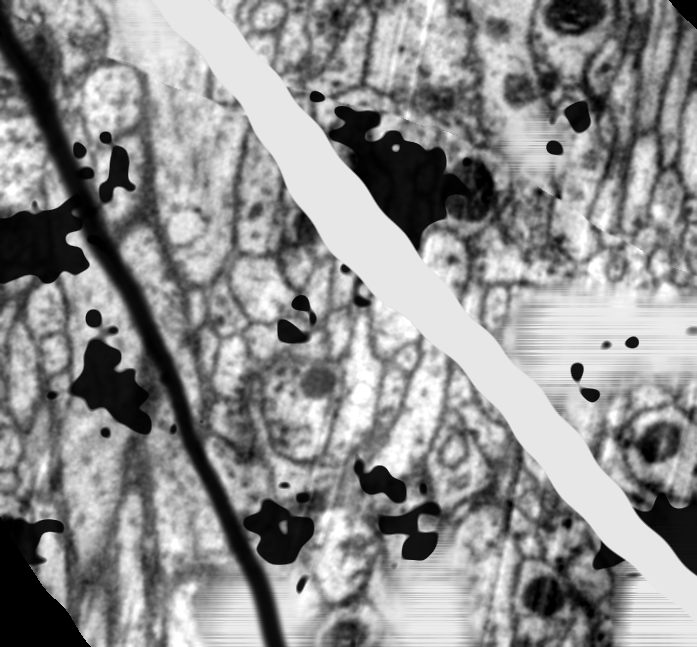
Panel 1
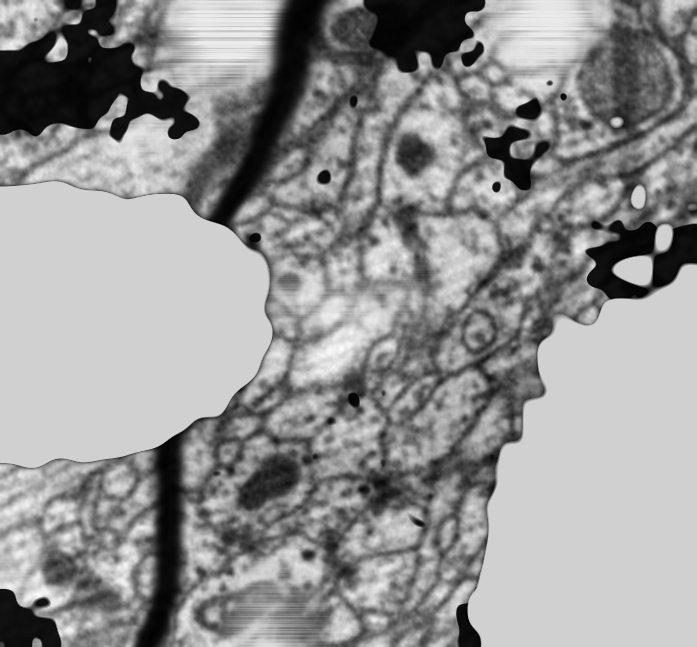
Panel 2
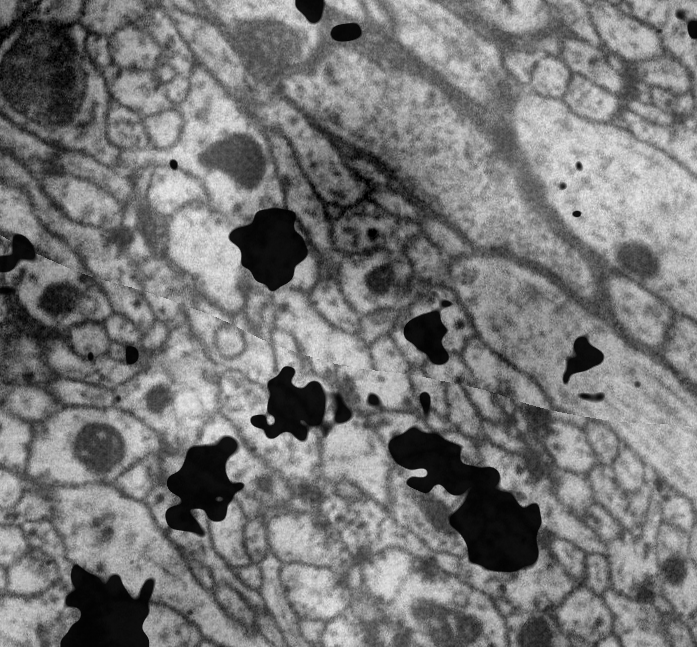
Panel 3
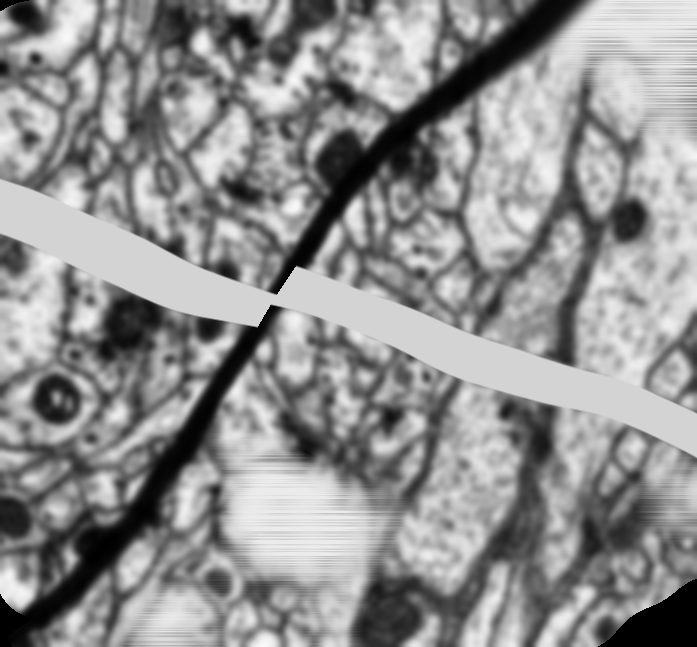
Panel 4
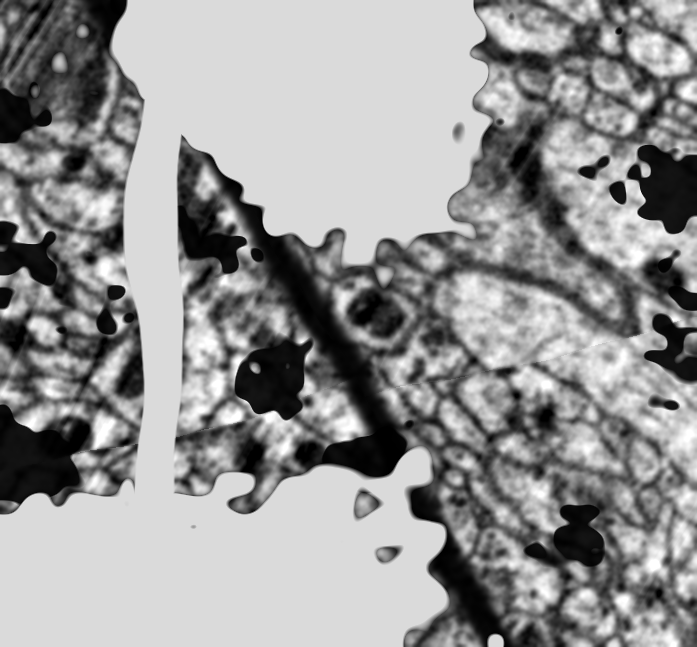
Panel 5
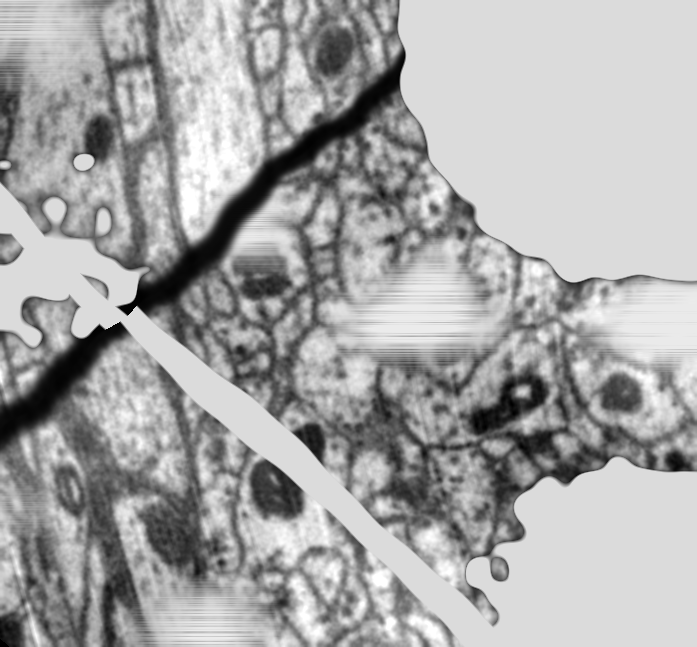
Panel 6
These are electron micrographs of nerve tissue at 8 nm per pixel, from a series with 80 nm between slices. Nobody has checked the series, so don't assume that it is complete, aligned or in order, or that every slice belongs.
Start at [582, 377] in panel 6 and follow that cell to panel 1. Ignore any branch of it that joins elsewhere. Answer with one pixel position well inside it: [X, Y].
[664, 446]

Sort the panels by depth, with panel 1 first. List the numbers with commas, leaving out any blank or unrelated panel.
1, 4, 2, 3, 5, 6

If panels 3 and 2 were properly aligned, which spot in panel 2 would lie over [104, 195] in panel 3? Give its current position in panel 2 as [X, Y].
[562, 197]

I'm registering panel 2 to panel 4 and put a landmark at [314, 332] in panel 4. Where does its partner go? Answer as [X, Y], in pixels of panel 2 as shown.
[349, 319]

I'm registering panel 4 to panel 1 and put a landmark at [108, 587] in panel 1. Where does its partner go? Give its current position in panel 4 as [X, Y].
[491, 645]

